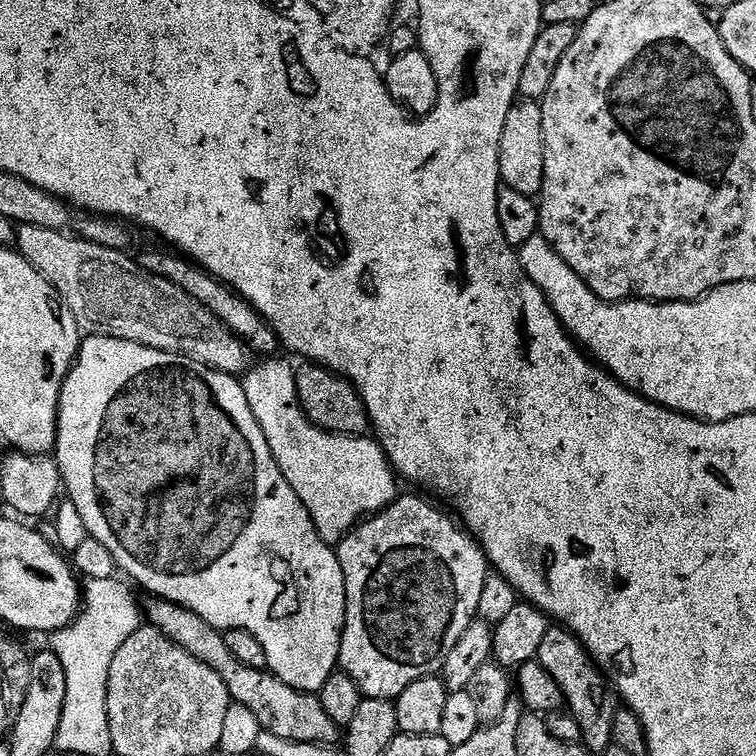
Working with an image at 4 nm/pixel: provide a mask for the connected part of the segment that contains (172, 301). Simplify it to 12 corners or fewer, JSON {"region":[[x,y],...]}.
{"region":[[29,224],[15,247],[85,337],[234,377],[250,352],[128,252]]}

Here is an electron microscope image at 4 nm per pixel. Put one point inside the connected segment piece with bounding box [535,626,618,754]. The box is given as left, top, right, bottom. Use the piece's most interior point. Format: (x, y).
(588, 694)

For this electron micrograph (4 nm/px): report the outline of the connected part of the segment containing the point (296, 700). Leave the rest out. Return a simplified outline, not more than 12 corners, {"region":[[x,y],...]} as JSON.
{"region":[[169,600],[147,623],[226,682],[263,731],[325,746],[341,739],[319,695],[238,662],[224,632]]}

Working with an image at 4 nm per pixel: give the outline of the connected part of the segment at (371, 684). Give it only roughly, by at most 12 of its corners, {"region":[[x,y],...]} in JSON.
{"region":[[401,495],[338,545],[338,668],[394,702],[443,673],[490,575]]}

